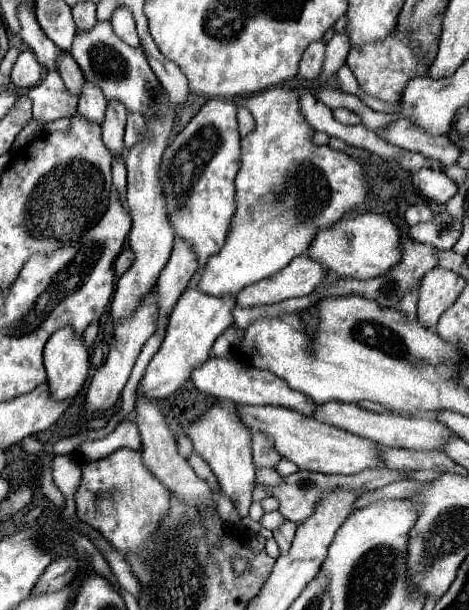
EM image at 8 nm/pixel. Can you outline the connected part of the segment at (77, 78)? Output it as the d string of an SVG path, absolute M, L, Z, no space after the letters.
M61 53L59 55L59 75L65 81L65 87L69 89L69 93L73 95L81 95L81 87L85 85L85 79L81 75L81 69L77 67L75 59L69 53Z

